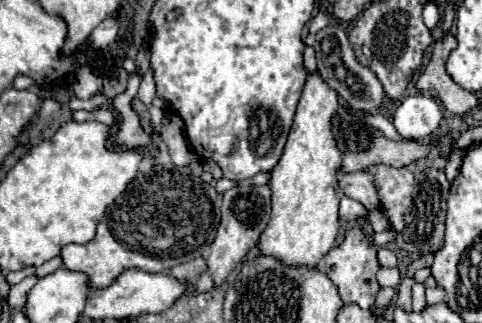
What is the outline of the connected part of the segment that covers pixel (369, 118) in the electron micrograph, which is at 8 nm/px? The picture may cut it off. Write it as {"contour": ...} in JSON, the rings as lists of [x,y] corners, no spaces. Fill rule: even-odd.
{"contour":[[[380,113],[363,114],[361,118],[363,118],[367,124],[371,124],[375,129],[379,130],[386,138],[397,141],[403,140],[392,122]]]}

